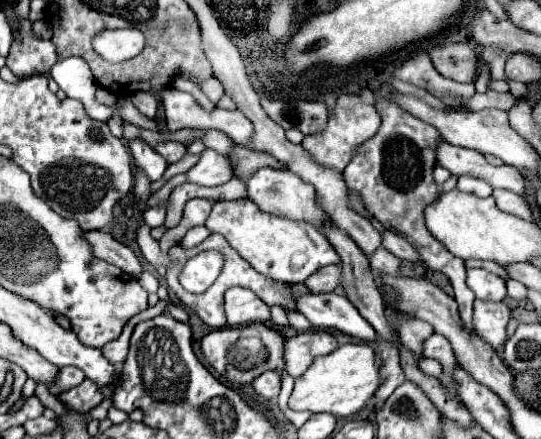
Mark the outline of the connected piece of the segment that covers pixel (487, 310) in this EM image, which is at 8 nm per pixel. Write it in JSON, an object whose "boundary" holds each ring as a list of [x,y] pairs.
{"boundary":[[[475,299],[473,305],[473,329],[495,349],[507,341],[507,323],[509,323],[509,307],[505,303],[481,301]]]}

